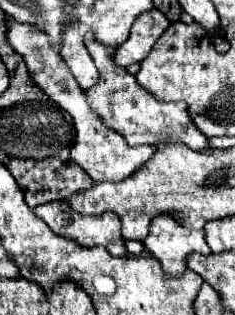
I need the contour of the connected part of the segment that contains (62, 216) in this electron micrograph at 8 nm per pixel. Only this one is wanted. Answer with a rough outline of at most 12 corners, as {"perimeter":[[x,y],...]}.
{"perimeter":[[65,200],[33,210],[55,234],[129,256],[113,212],[81,216]]}

